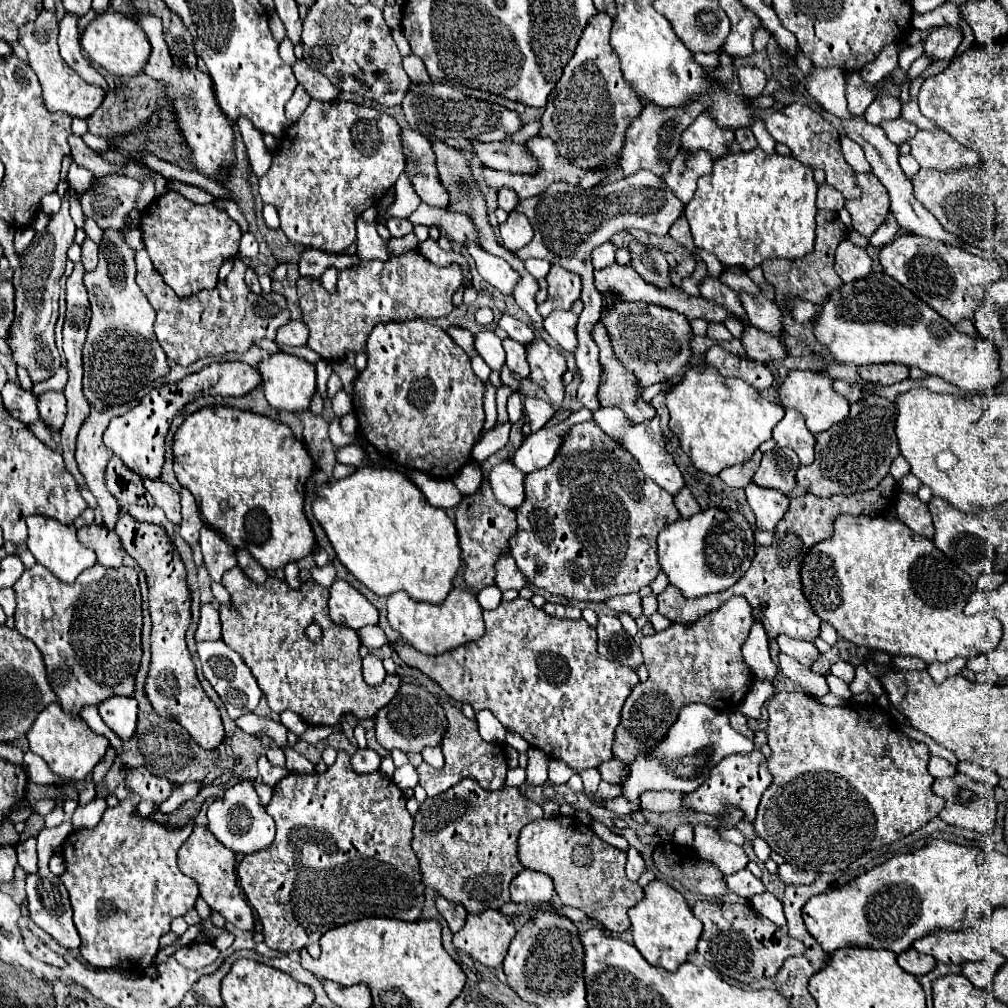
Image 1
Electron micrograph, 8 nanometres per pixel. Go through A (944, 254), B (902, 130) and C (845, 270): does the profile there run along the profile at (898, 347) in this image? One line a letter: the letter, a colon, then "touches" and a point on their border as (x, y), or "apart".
A: touches (919, 297)
B: apart
C: touches (858, 279)

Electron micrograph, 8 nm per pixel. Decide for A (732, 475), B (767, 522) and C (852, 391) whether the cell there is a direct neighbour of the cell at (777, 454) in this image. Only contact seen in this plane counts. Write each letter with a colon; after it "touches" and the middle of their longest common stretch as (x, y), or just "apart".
A: touches (757, 468)
B: touches (770, 488)
C: apart

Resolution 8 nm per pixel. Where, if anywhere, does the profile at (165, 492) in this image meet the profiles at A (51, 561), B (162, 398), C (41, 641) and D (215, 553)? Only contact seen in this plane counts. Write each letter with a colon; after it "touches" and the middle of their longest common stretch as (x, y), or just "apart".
A: apart
B: touches (151, 478)
C: apart
D: apart

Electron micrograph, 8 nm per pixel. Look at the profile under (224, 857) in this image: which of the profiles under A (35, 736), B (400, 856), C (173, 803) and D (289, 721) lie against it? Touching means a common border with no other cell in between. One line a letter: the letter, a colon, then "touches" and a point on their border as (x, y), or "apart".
A: apart
B: touches (241, 889)
C: apart
D: apart

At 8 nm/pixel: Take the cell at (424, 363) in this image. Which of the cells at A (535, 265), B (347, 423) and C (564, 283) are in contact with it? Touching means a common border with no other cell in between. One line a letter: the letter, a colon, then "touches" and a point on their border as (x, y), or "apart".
A: apart
B: touches (356, 420)
C: apart

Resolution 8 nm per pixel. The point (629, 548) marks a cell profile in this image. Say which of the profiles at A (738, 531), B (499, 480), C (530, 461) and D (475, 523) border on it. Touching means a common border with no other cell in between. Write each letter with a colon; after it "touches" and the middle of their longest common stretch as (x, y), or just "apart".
A: touches (657, 542)
B: touches (524, 493)
C: touches (559, 448)
D: touches (514, 533)

